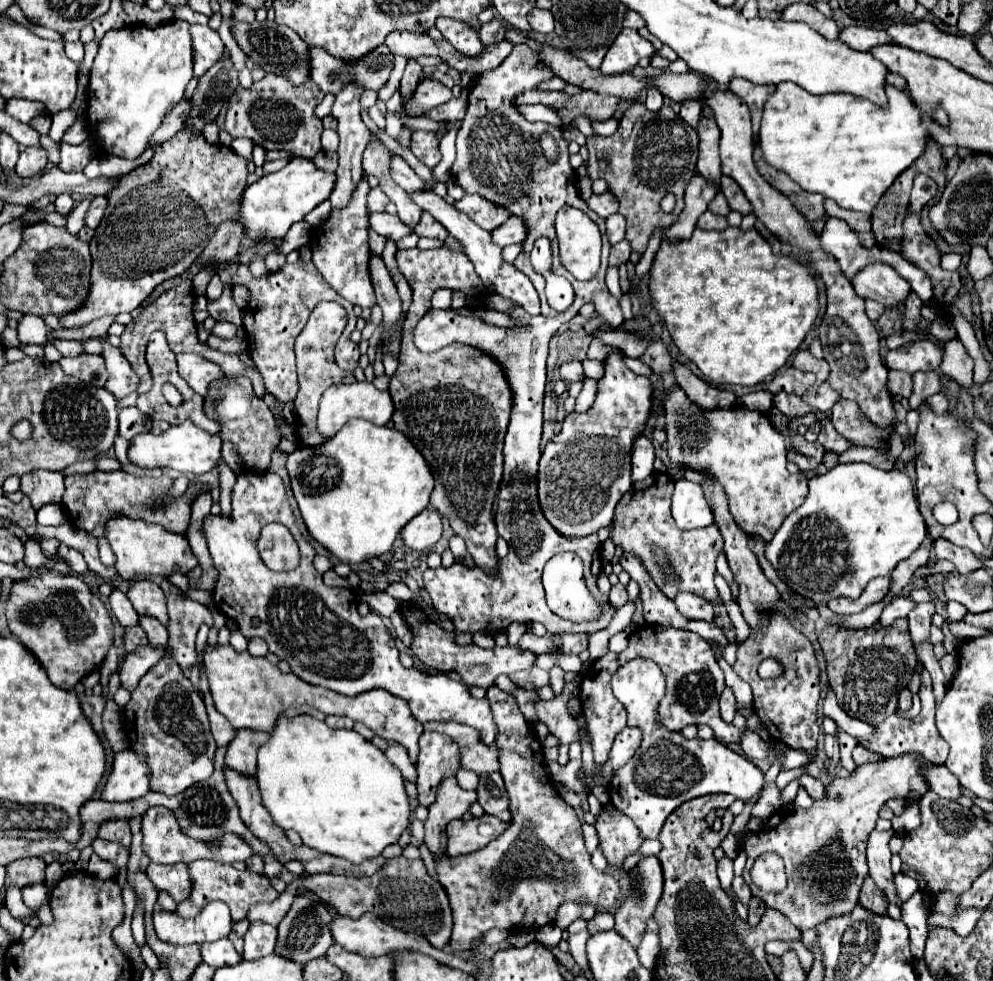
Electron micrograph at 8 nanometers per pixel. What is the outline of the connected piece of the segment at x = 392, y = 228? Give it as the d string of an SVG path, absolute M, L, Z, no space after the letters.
M371 212L369 214L369 226L377 234L381 234L393 242L397 242L399 238L403 238L411 232L411 228L407 228L397 216L391 216L387 212Z

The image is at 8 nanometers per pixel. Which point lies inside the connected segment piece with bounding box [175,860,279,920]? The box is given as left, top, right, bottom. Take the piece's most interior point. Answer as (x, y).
(239, 890)

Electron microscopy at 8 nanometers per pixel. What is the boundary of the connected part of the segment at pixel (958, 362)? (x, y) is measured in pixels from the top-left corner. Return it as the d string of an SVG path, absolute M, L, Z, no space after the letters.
M953 338L945 344L945 360L941 370L945 376L957 380L965 390L973 388L973 360L965 352L959 338Z

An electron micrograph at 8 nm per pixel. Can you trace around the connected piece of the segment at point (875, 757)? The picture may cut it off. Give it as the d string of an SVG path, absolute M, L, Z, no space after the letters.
M857 744L855 750L853 750L853 760L855 760L857 766L863 766L863 764L869 764L869 762L881 762L881 760L885 760L885 758Z

